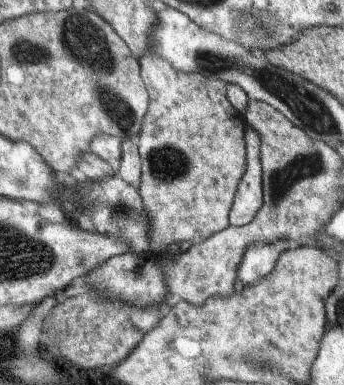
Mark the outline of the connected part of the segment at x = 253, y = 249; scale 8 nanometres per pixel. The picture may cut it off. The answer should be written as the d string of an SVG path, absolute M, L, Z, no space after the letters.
M276 240L272 244L250 244L244 254L242 260L236 268L236 278L243 286L252 286L254 282L258 282L260 278L268 276L278 260L278 256L288 250L290 242L286 240Z

